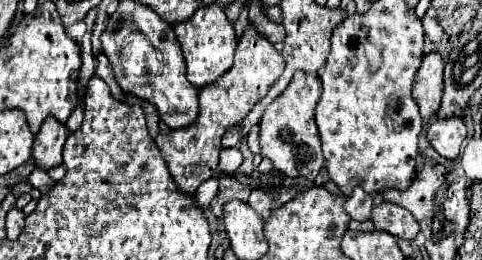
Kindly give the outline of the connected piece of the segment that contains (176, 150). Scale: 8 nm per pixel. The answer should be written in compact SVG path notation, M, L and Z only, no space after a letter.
M248 24L244 34L238 40L232 68L228 72L224 72L214 84L200 88L198 118L190 126L172 130L170 134L156 136L156 146L160 148L160 152L166 160L166 166L170 170L174 182L180 186L180 190L194 194L202 180L216 174L222 134L226 132L226 128L244 120L244 116L250 112L250 108L266 96L266 92L280 78L282 72L284 72L282 54L276 50L276 46L266 36L256 32L254 24Z

